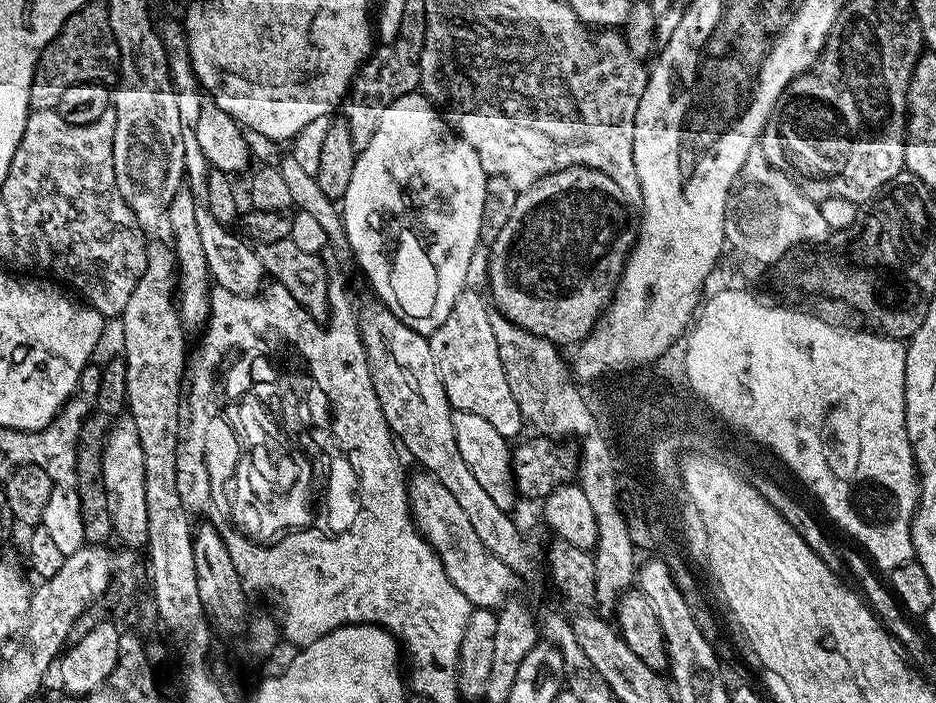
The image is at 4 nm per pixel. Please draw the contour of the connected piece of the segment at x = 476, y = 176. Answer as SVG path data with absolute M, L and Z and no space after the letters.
M419 90L399 96L397 100L390 102L390 106L386 106L386 114L382 114L382 122L378 122L378 131L374 133L374 138L370 138L370 146L359 149L354 162L354 175L350 177L350 186L342 201L344 239L347 247L349 249L352 247L352 252L356 255L356 260L360 263L365 278L372 283L372 288L376 291L375 299L391 310L399 320L404 321L406 326L410 326L410 330L418 334L431 337L432 332L438 330L442 322L446 322L450 310L454 310L456 299L466 291L467 284L464 283L473 271L470 258L474 258L481 247L479 227L482 223L483 203L486 202L488 177L488 173L485 172L478 158L478 150L474 150L470 142L466 142L454 131L452 125L442 115L441 109Z

